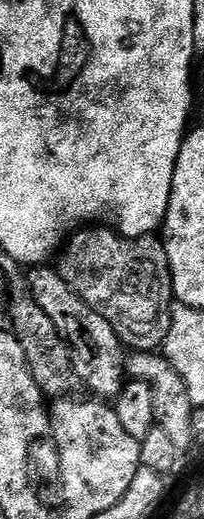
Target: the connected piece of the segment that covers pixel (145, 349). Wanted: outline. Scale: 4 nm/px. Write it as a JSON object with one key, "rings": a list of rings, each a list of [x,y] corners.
{"rings":[[[85,227],[73,233],[68,238],[63,248],[59,250],[58,260],[55,262],[54,268],[57,273],[62,275],[62,279],[66,279],[70,291],[78,294],[91,309],[98,311],[98,315],[102,315],[102,319],[106,319],[106,323],[110,323],[110,327],[114,327],[114,331],[118,335],[121,345],[127,347],[129,350],[139,351],[141,353],[150,353],[159,350],[163,346],[164,339],[168,334],[170,323],[172,322],[174,298],[172,296],[172,273],[168,270],[168,256],[164,250],[163,240],[159,236],[122,237],[115,229],[109,229],[107,227]]]}

